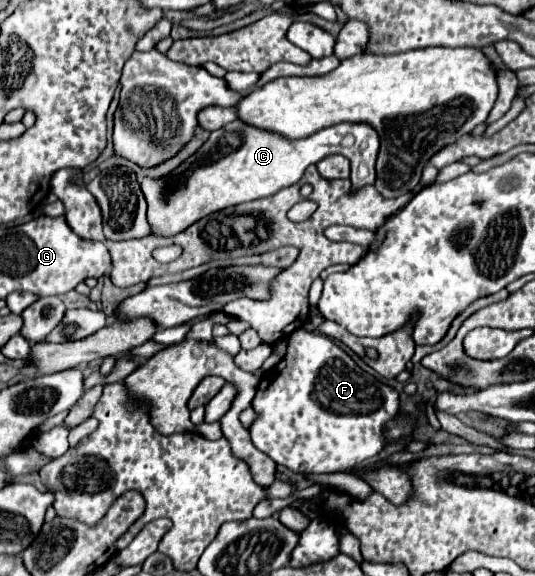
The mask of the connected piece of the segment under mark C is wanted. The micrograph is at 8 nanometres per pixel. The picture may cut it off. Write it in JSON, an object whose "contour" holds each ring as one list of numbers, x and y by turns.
{"contour":[[236,118,220,130,214,130,208,142,170,176,160,180,144,178,142,192,148,204,146,220,152,226,152,234,174,236,212,212,266,198,290,184,296,184,310,164,316,164,332,154,342,154,350,160,352,187,354,190,362,188,366,184,374,184,378,148,378,132,362,122,334,124,310,134,310,138,292,140,282,138,280,134,270,134,268,130,258,130,256,126]]}

